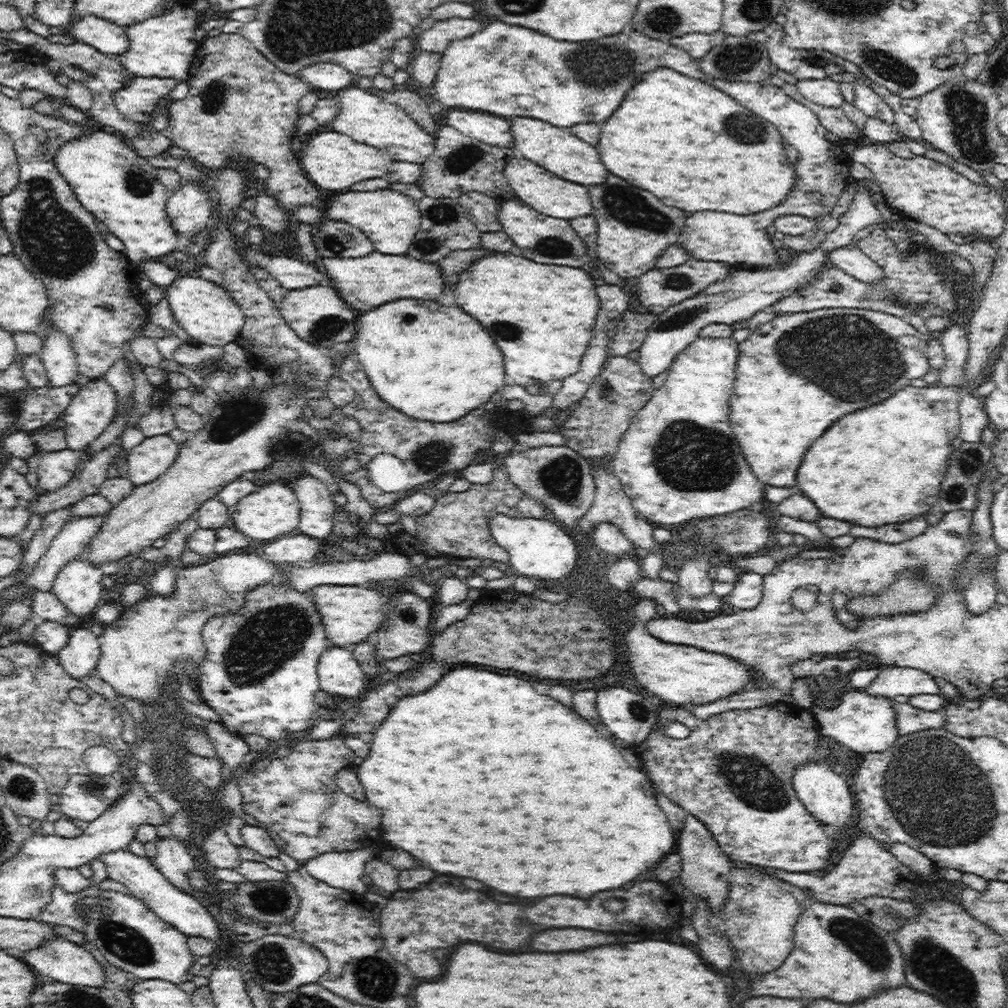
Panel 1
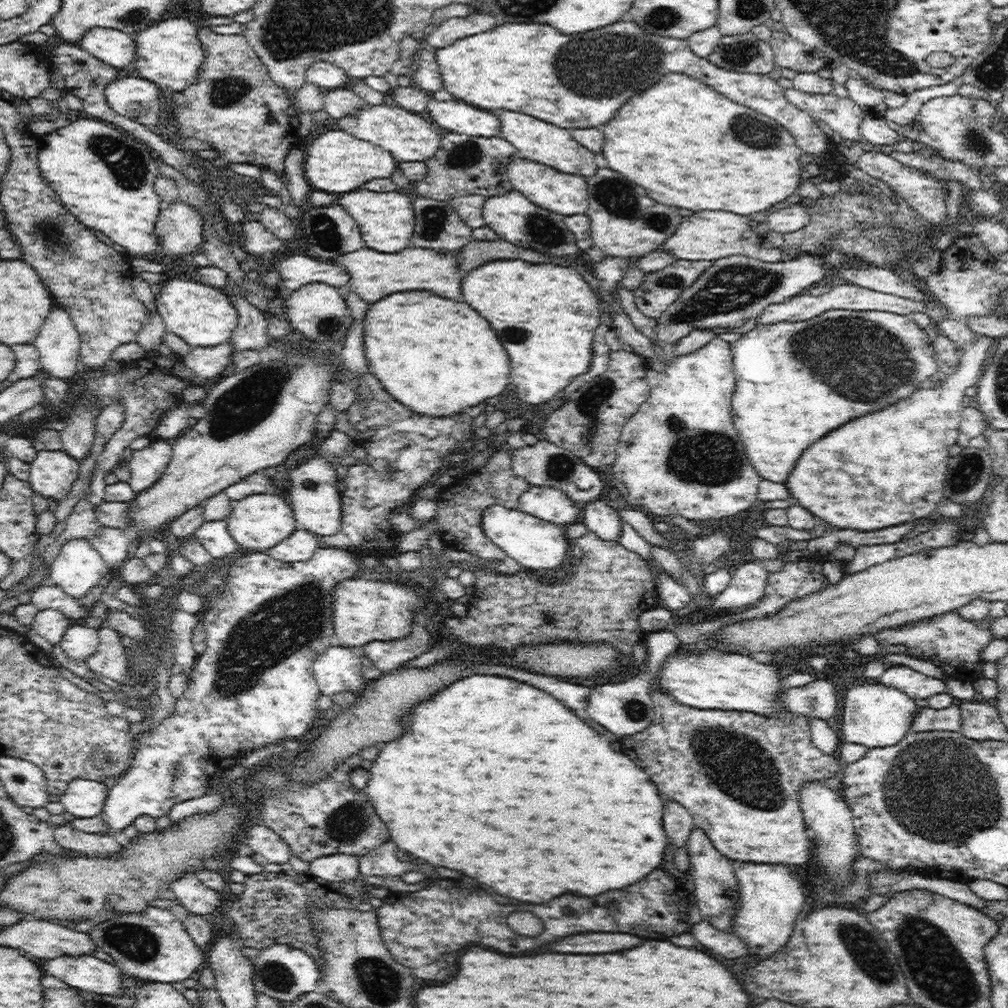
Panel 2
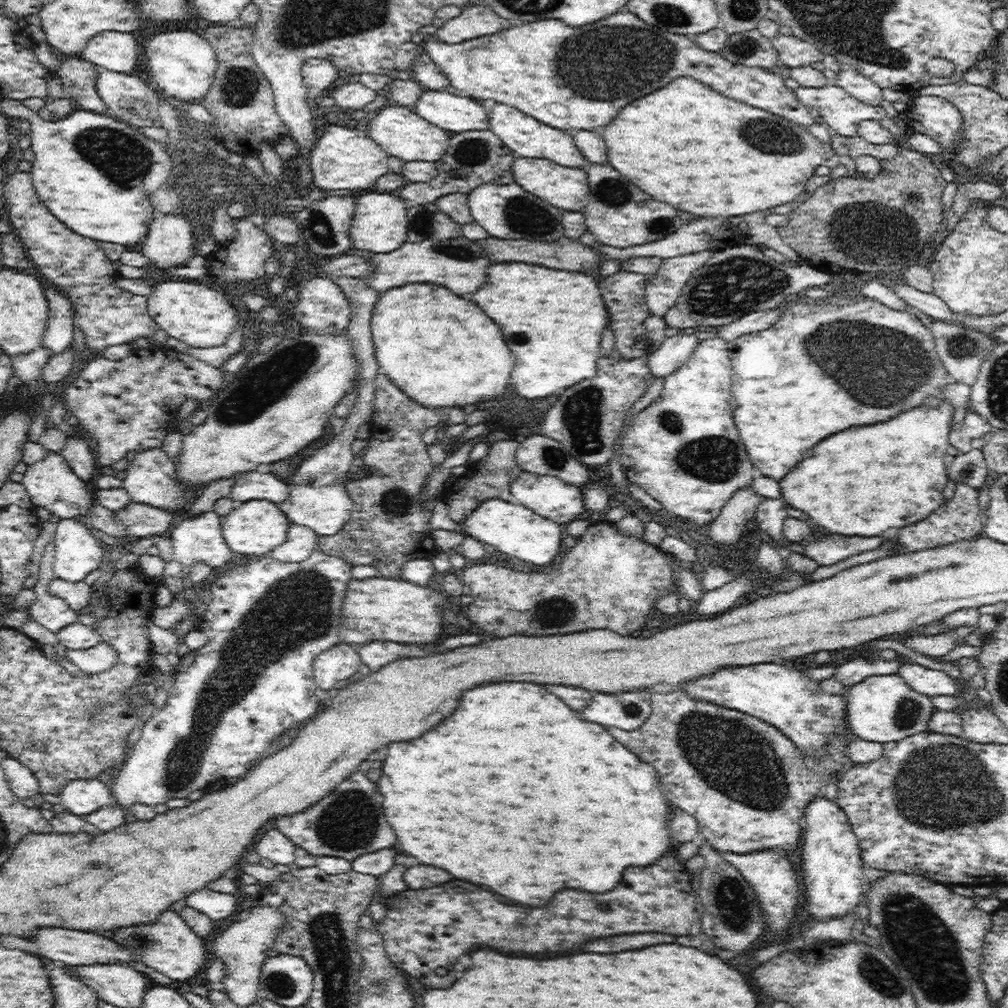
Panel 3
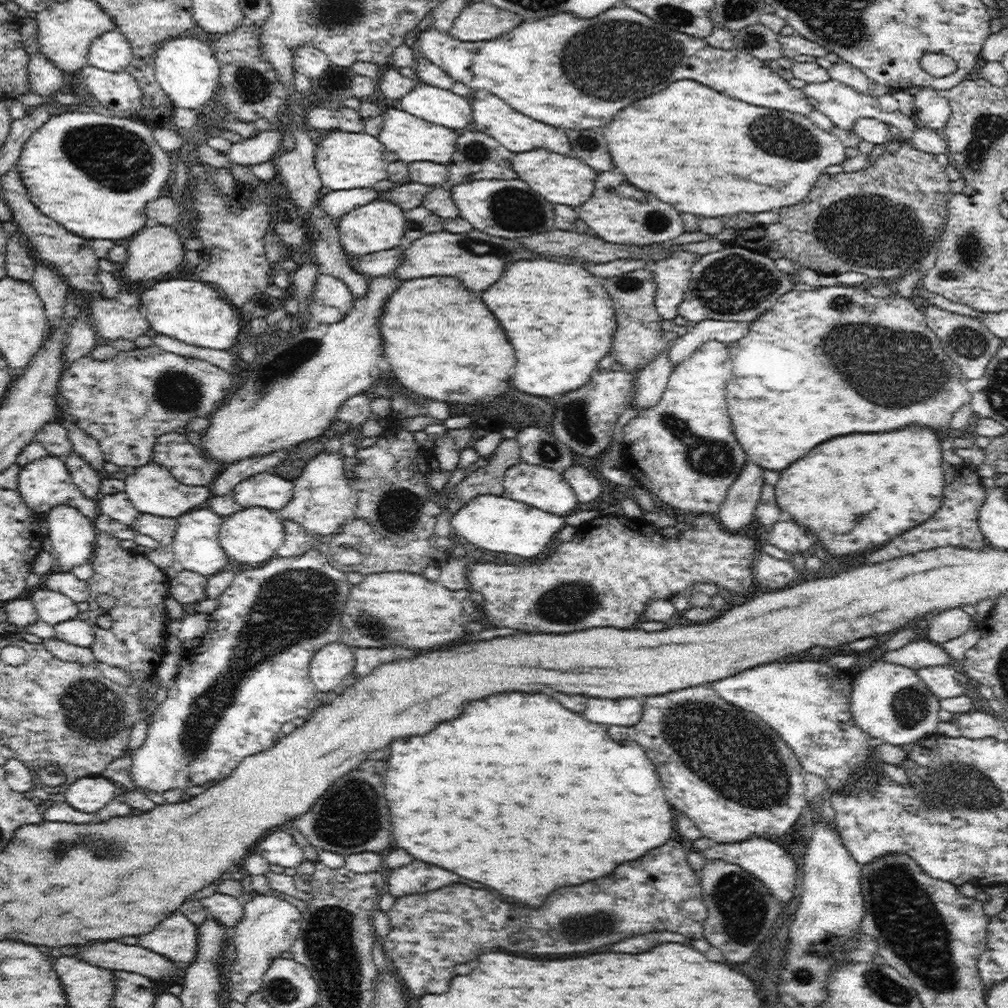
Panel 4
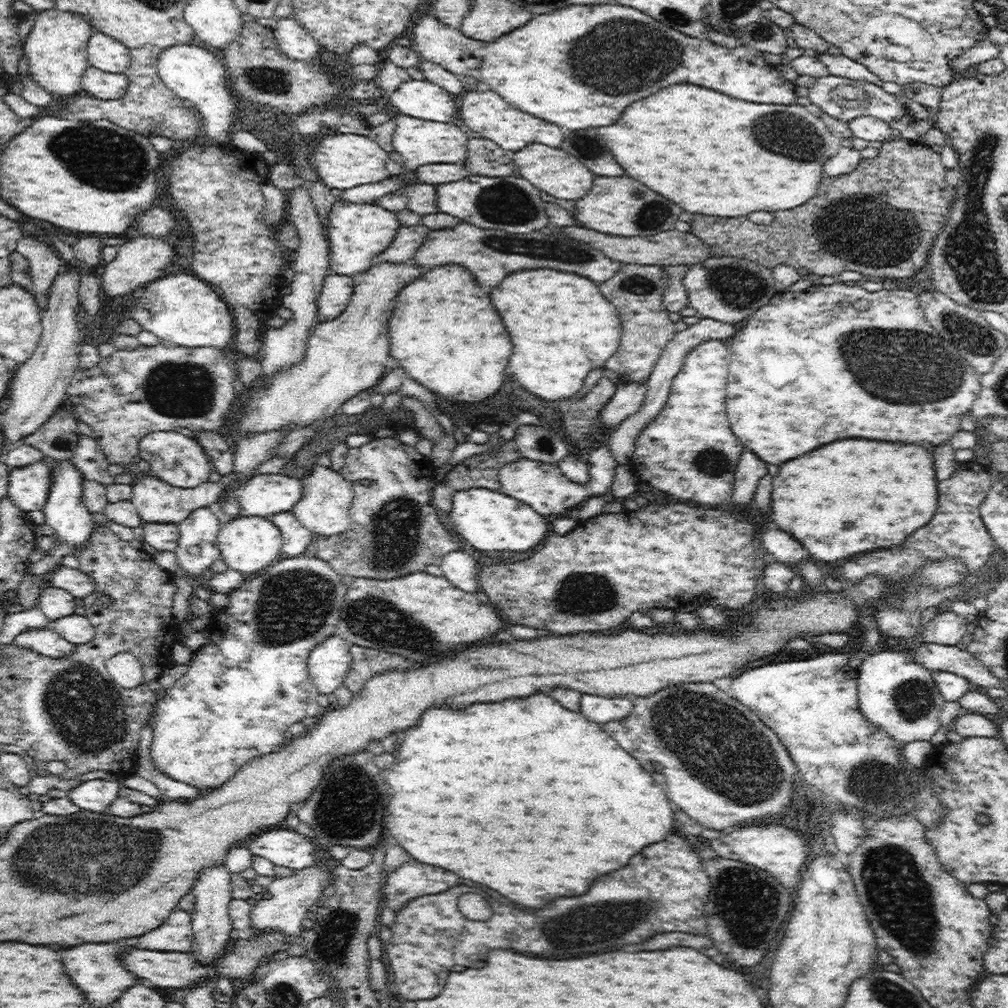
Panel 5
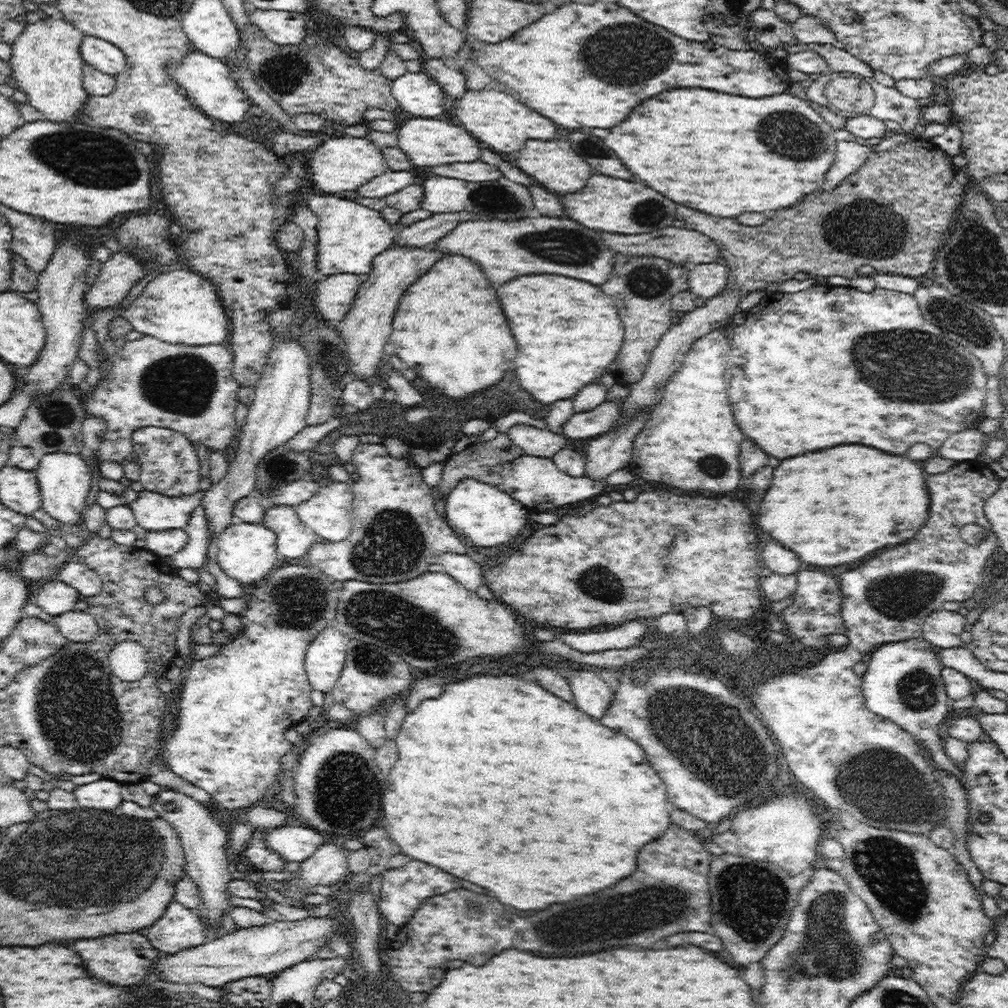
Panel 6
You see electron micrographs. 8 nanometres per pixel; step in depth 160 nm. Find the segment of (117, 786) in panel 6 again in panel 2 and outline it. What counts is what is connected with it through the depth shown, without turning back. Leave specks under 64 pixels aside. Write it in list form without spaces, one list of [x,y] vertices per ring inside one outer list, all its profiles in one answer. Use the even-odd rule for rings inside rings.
[[[74,779],[68,785],[60,803],[68,817],[91,818],[99,816],[104,810],[110,786],[107,782]]]

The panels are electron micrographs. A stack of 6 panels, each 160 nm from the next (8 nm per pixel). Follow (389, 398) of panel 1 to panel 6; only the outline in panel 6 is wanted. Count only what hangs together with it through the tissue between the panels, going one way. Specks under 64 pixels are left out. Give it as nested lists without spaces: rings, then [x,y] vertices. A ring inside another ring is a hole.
[[[446,254],[432,264],[432,268],[424,272],[424,276],[420,276],[400,298],[389,342],[394,344],[396,356],[404,360],[408,368],[422,376],[432,388],[452,398],[464,398],[502,380],[506,372],[504,364],[512,362],[516,354],[516,340],[508,332],[510,326],[500,308],[496,290],[484,276],[482,268],[464,256]]]

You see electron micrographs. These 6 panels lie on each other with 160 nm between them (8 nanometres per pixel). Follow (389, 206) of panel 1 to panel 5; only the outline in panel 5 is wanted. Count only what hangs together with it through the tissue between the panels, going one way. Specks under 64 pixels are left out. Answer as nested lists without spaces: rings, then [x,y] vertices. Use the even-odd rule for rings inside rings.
[[[338,198],[328,214],[326,227],[328,227],[326,236],[329,248],[329,270],[331,273],[350,275],[368,270],[377,261],[379,254],[392,244],[400,222],[395,212],[375,203],[352,204]]]

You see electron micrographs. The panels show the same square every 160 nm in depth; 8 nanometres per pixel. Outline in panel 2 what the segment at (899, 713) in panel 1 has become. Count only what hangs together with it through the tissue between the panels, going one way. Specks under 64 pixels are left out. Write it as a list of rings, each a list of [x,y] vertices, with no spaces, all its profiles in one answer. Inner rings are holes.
[[[957,702],[943,709],[922,707],[917,710],[913,718],[911,730],[958,732],[961,730],[961,718],[961,710]]]

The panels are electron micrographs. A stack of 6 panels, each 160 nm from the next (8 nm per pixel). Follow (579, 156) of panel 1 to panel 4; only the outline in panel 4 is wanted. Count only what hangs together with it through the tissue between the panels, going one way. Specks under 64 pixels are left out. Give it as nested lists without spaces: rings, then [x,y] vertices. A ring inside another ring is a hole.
[[[490,95],[488,100],[476,100],[471,98],[472,104],[472,125],[480,132],[488,134],[488,136],[496,139],[502,146],[512,152],[526,152],[536,148],[547,148],[552,152],[557,152],[564,156],[571,156],[571,146],[568,135],[562,127],[548,126],[548,124],[540,124],[528,116],[522,116],[520,112],[512,110],[504,100],[500,100],[498,96]]]

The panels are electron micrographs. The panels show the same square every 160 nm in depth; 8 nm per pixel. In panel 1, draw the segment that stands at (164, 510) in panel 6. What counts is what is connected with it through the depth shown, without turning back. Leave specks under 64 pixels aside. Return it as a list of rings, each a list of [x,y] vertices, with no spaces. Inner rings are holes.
[[[169,434],[146,437],[124,455],[127,458],[127,478],[135,487],[162,476],[179,456],[180,445]]]

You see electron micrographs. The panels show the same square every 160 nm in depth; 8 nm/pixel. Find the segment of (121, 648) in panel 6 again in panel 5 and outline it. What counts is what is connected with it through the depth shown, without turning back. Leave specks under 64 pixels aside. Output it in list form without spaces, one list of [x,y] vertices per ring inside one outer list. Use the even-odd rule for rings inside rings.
[[[118,652],[105,663],[114,682],[123,690],[143,682],[142,663],[131,652]]]

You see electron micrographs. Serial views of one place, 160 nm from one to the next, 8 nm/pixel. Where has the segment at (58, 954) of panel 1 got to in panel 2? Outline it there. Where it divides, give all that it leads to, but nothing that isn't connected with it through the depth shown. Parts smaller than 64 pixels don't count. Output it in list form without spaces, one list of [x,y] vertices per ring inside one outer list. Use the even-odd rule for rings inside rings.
[[[93,955],[58,956],[44,960],[46,974],[52,974],[78,991],[118,996],[123,993],[124,972],[114,963]]]

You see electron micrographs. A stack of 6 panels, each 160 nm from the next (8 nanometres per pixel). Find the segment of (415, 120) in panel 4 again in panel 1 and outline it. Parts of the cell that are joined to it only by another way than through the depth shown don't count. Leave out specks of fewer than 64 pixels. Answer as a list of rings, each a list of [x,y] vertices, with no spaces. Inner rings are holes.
[[[350,86],[336,97],[340,111],[332,121],[332,131],[351,136],[356,142],[385,149],[396,161],[422,164],[434,152],[435,136],[428,134],[402,108],[382,99],[377,91]]]

